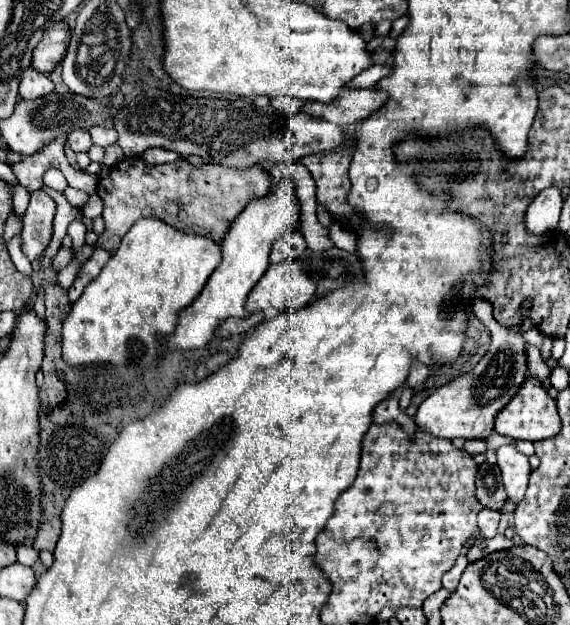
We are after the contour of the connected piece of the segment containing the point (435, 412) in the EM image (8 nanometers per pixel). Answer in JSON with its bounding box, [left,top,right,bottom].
[415,298,527,440]

